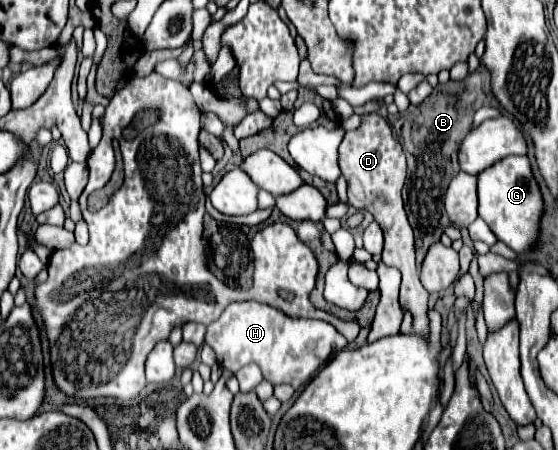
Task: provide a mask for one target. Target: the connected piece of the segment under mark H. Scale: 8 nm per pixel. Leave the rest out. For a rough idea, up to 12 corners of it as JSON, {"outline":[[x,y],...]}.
{"outline":[[233,302],[205,344],[301,390],[347,346],[323,320]]}

